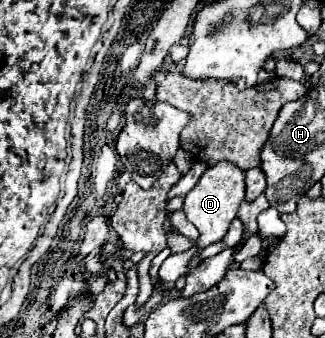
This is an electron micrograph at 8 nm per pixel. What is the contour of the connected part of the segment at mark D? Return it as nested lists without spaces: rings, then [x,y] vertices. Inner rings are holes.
[[[217,162],[215,166],[209,166],[203,176],[199,178],[197,186],[187,192],[183,212],[187,214],[189,222],[193,222],[199,230],[199,240],[197,240],[197,250],[201,252],[213,242],[223,240],[227,234],[231,222],[239,214],[239,206],[245,200],[245,172],[237,168],[233,162]]]

